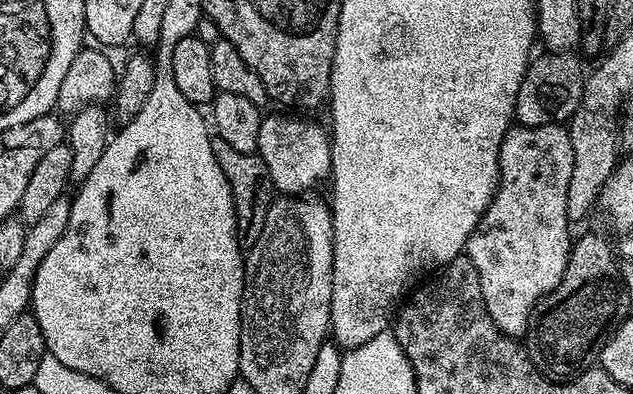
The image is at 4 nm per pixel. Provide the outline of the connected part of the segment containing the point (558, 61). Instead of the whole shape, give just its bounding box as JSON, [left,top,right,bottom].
[514,50,584,126]

